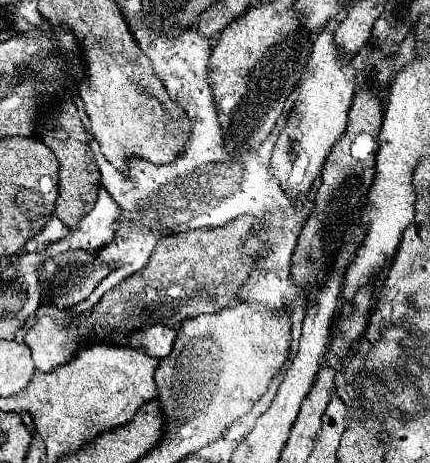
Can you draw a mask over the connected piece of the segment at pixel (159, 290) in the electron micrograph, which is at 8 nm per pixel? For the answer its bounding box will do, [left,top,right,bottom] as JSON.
[80,216,264,346]

